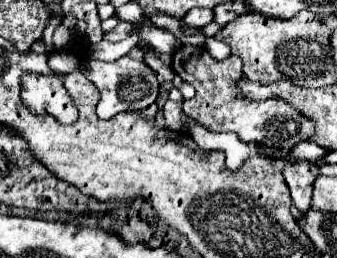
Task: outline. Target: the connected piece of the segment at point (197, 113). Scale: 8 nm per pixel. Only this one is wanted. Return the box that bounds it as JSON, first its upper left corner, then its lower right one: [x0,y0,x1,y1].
[173,45,313,149]

